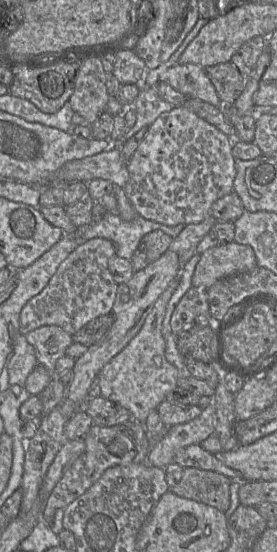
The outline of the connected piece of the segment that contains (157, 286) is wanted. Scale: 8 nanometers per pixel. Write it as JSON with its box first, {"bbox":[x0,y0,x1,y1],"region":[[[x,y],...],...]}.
{"bbox":[66,250,180,405],"region":[[[167,250],[158,260],[149,264],[146,268],[134,272],[127,282],[118,284],[114,305],[115,321],[109,333],[98,343],[88,347],[86,353],[75,360],[72,369],[73,379],[66,387],[66,398],[84,405],[87,402],[87,394],[92,381],[98,376],[103,367],[117,356],[128,343],[139,333],[147,315],[152,310],[155,302],[168,285],[175,279],[180,268],[177,253]]]}

